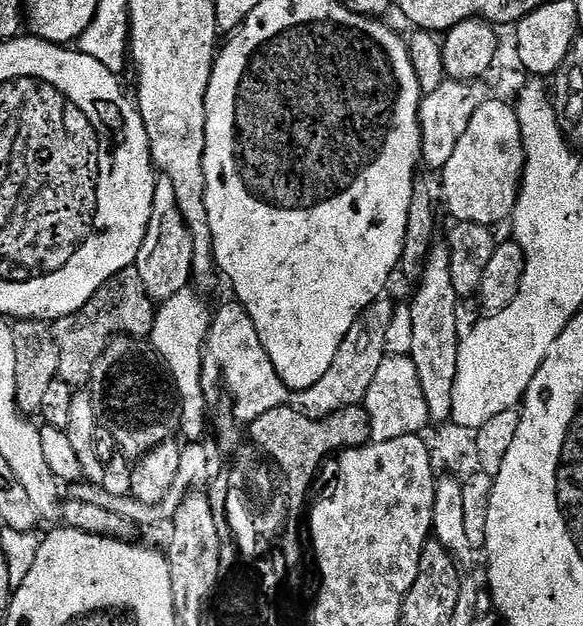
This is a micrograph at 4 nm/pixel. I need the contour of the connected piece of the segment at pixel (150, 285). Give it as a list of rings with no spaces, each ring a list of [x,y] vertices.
[[[160,176],[156,180],[153,207],[149,211],[149,227],[145,231],[145,239],[141,243],[141,251],[137,251],[133,267],[141,275],[141,283],[148,296],[156,303],[173,299],[177,291],[192,284],[193,241],[189,227],[185,227],[185,219],[181,219],[181,207],[177,207],[173,183],[169,183],[167,177]]]

